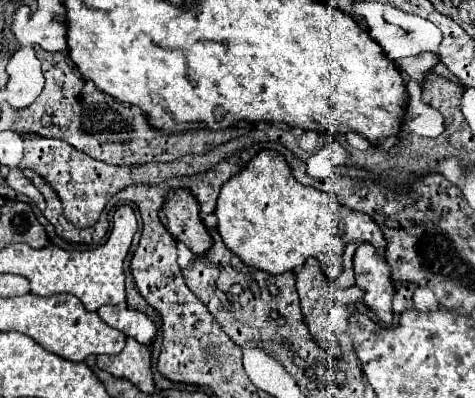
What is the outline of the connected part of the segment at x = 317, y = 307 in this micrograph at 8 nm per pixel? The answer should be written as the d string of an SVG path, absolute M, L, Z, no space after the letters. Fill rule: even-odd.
M312 258L296 274L296 290L298 290L298 296L300 296L304 322L308 324L308 330L314 338L320 336L320 338L316 338L316 342L322 344L322 348L328 346L326 330L322 330L324 320L328 322L328 308L336 300L352 300L352 294L362 292L356 286L346 288L346 290L334 288L332 282L324 276L320 264ZM322 314L326 314L326 318Z

